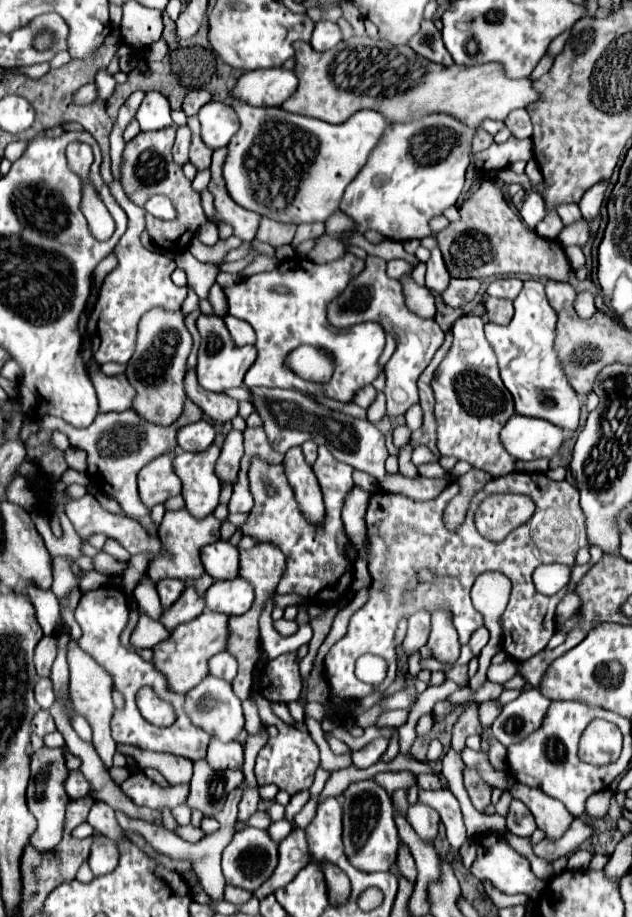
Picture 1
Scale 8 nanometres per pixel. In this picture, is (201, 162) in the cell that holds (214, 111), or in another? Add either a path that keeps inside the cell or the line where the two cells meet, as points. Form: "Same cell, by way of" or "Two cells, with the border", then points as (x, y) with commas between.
Two cells, with the border (198, 117), (201, 138), (214, 151)

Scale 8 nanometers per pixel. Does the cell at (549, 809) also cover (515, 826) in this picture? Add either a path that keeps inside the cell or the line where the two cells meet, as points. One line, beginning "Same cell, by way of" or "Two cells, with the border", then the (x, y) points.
Two cells, with the border (514, 799), (519, 799), (527, 806), (538, 828)

